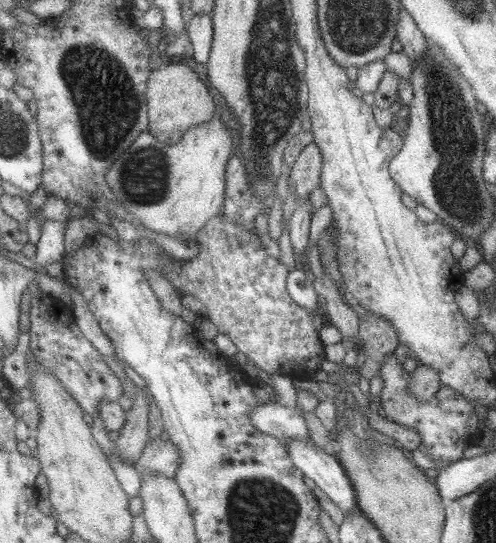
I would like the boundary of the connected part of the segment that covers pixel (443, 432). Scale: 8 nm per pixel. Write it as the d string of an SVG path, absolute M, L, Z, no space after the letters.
M393 353L387 355L379 365L377 376L383 381L380 390L380 404L389 421L396 422L405 428L417 430L421 444L425 452L433 462L448 460L455 462L462 457L467 444L475 445L479 437L479 420L473 411L473 407L465 400L461 393L440 385L439 391L429 400L420 401L414 399L408 389L410 372L395 359Z

